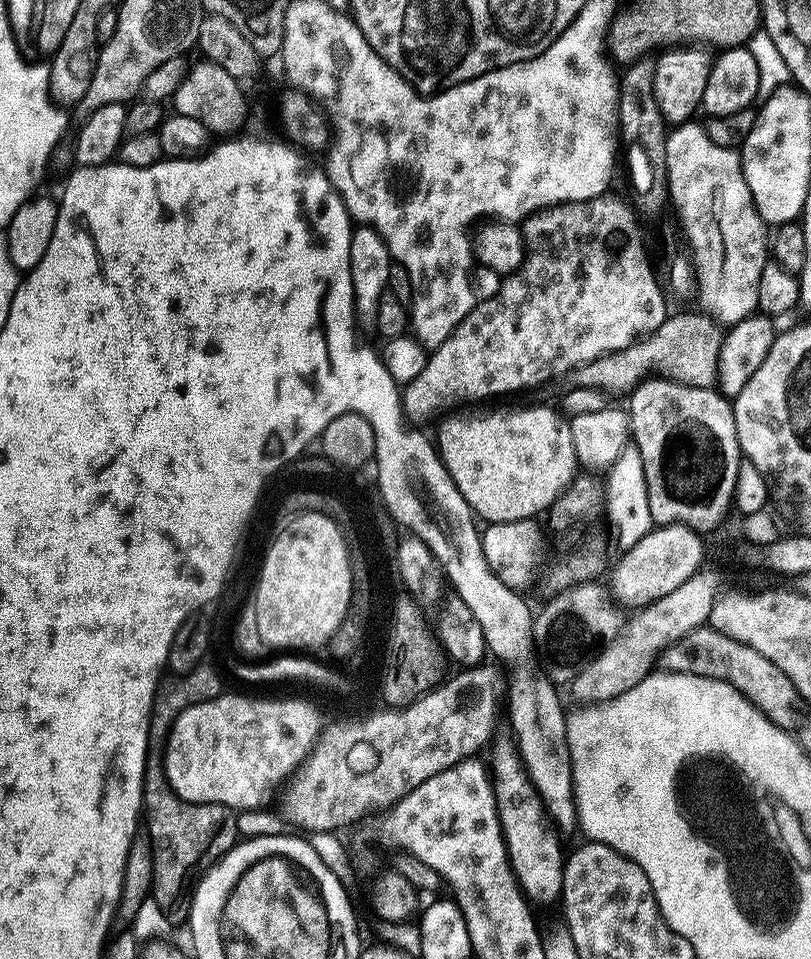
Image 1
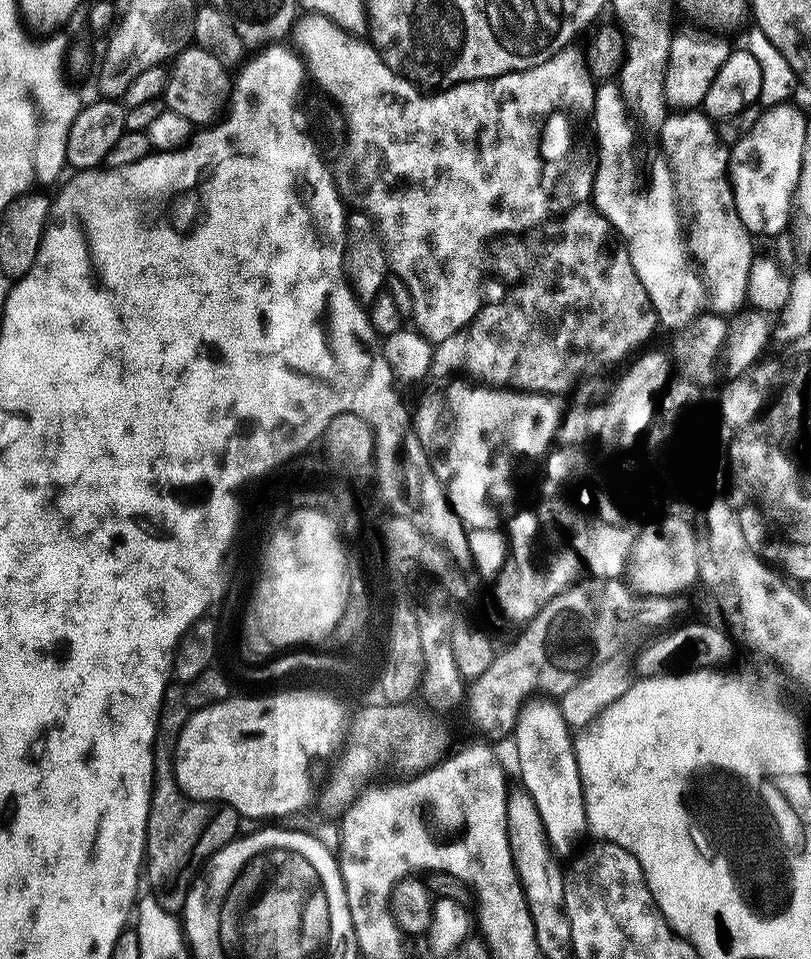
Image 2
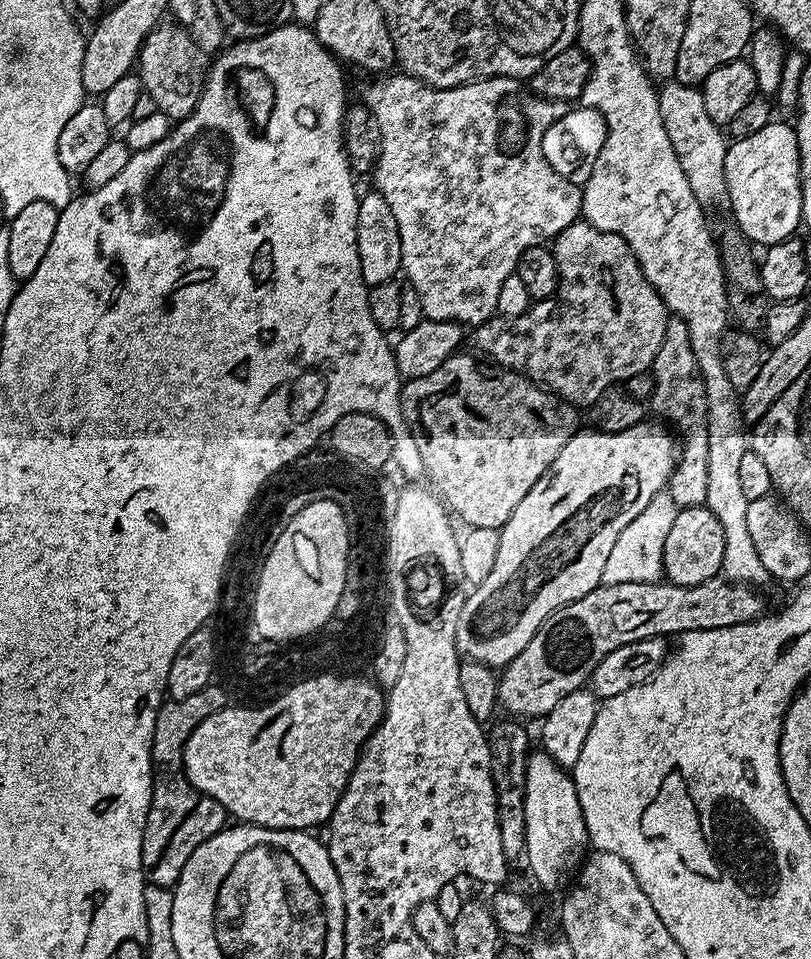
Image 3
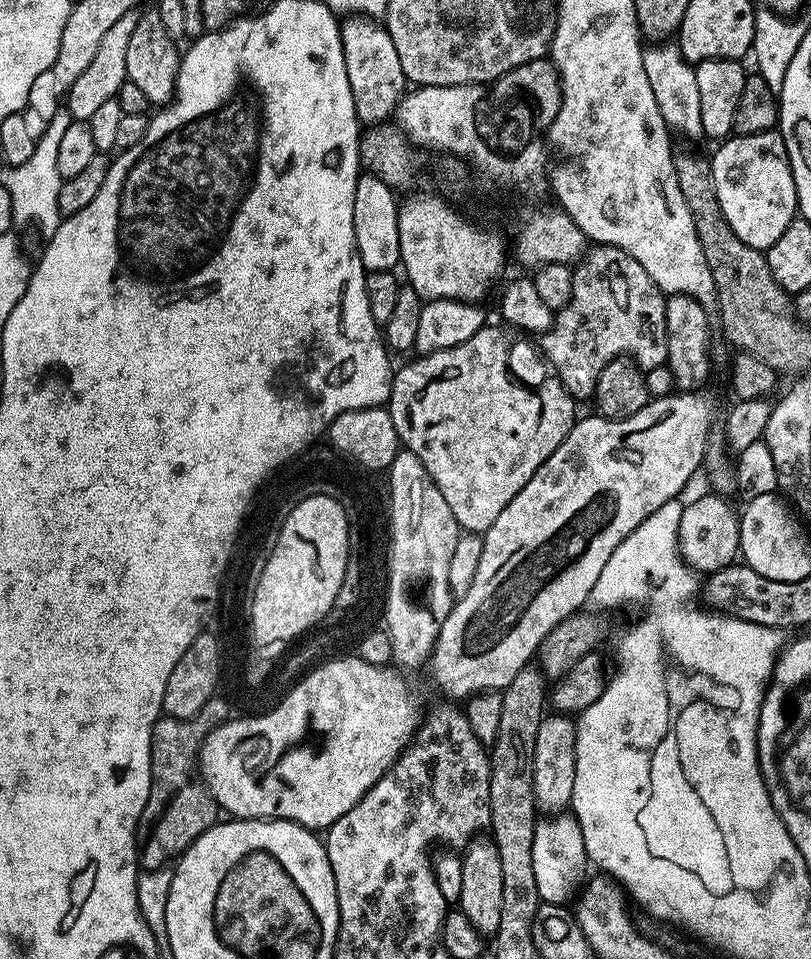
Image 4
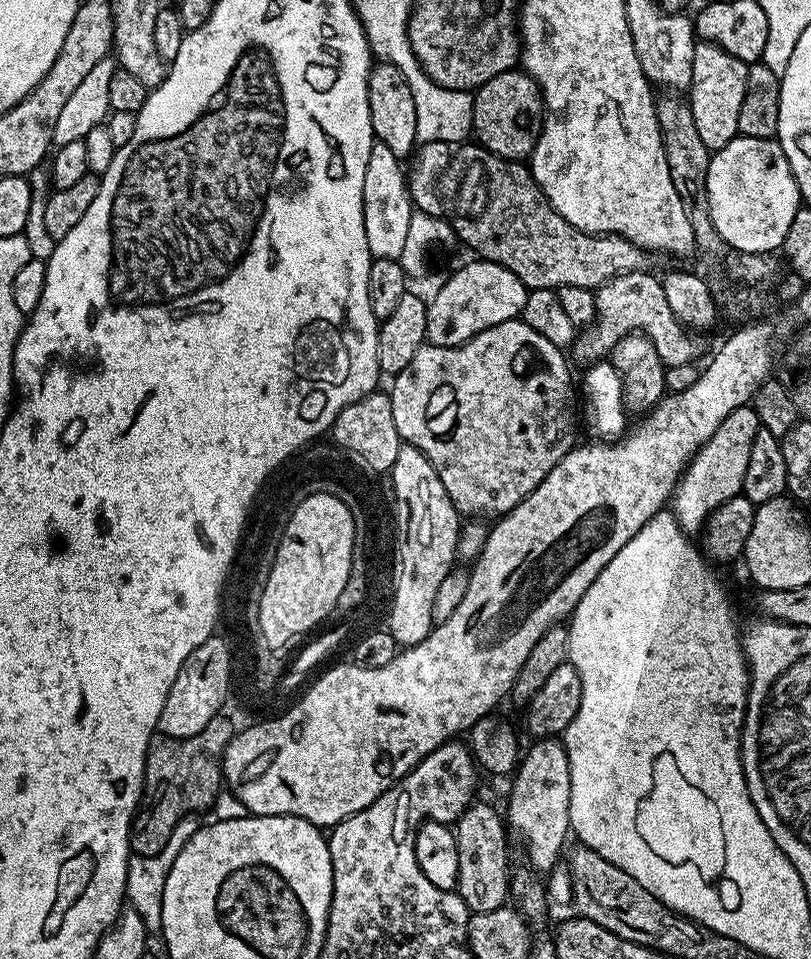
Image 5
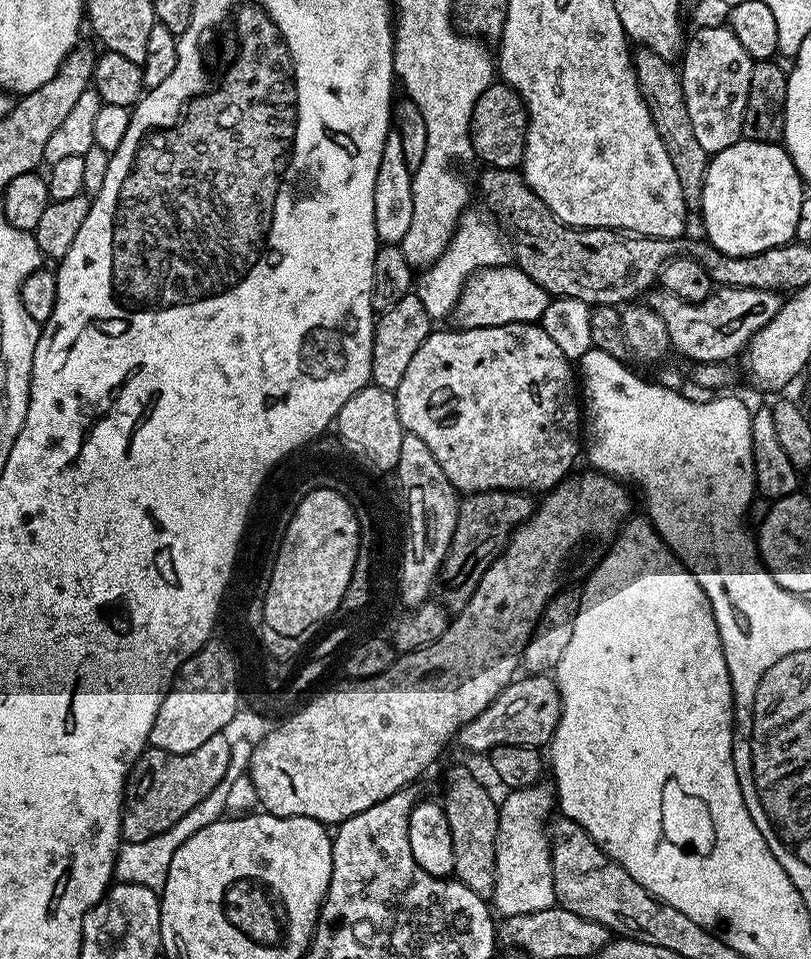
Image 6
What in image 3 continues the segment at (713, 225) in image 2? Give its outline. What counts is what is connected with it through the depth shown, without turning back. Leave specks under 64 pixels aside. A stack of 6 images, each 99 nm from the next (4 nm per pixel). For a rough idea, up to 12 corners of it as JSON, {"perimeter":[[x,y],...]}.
{"perimeter":[[668,82],[666,135],[701,206],[723,205],[726,136],[703,91]]}

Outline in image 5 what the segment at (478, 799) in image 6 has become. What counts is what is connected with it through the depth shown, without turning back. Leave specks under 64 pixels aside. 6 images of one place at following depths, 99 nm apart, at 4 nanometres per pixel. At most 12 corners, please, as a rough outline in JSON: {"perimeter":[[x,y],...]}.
{"perimeter":[[469,804],[454,822],[469,913],[510,900],[506,820]]}

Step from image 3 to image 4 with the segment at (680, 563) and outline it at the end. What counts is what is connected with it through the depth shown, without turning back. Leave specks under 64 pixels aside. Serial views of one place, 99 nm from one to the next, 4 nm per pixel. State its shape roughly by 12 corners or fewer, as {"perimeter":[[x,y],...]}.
{"perimeter":[[720,494],[687,501],[678,522],[684,563],[697,574],[740,550],[737,509]]}

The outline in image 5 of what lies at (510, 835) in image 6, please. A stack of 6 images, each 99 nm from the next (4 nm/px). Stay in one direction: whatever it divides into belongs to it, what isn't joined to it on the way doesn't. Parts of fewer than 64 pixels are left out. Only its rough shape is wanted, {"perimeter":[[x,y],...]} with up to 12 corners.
{"perimeter":[[540,738],[511,777],[506,824],[537,873],[569,839],[563,743]]}

